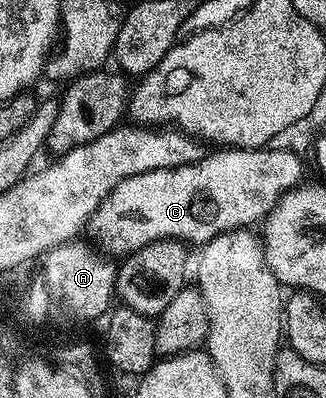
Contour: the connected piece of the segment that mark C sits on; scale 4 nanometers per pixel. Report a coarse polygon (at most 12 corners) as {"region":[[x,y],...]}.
{"region":[[224,149],[126,179],[94,214],[124,257],[261,224],[297,153]]}

